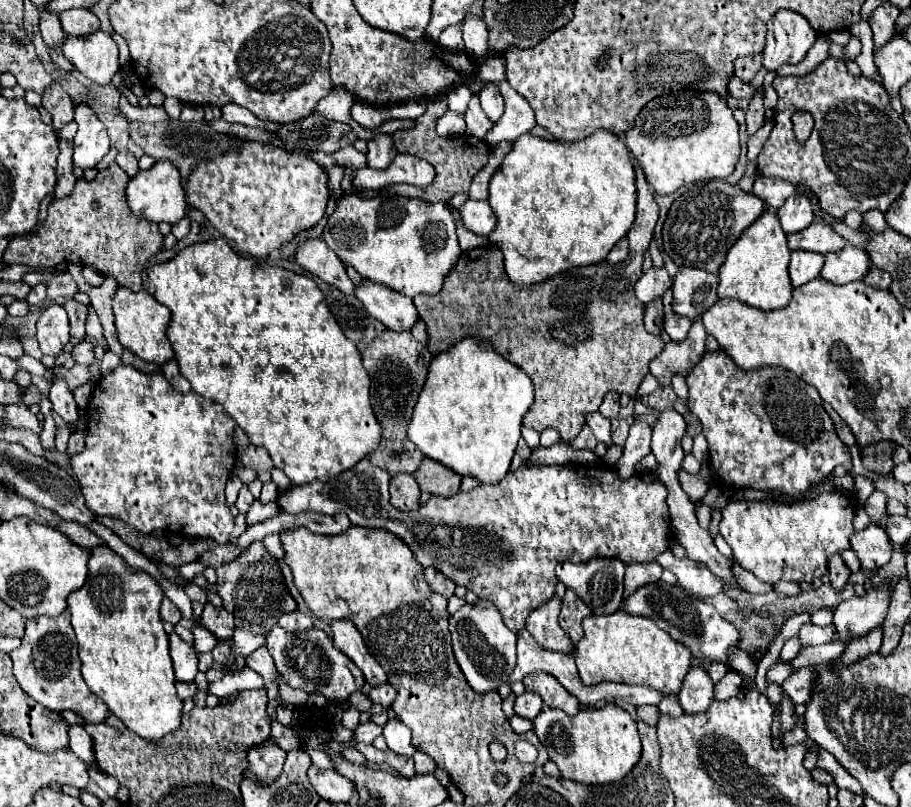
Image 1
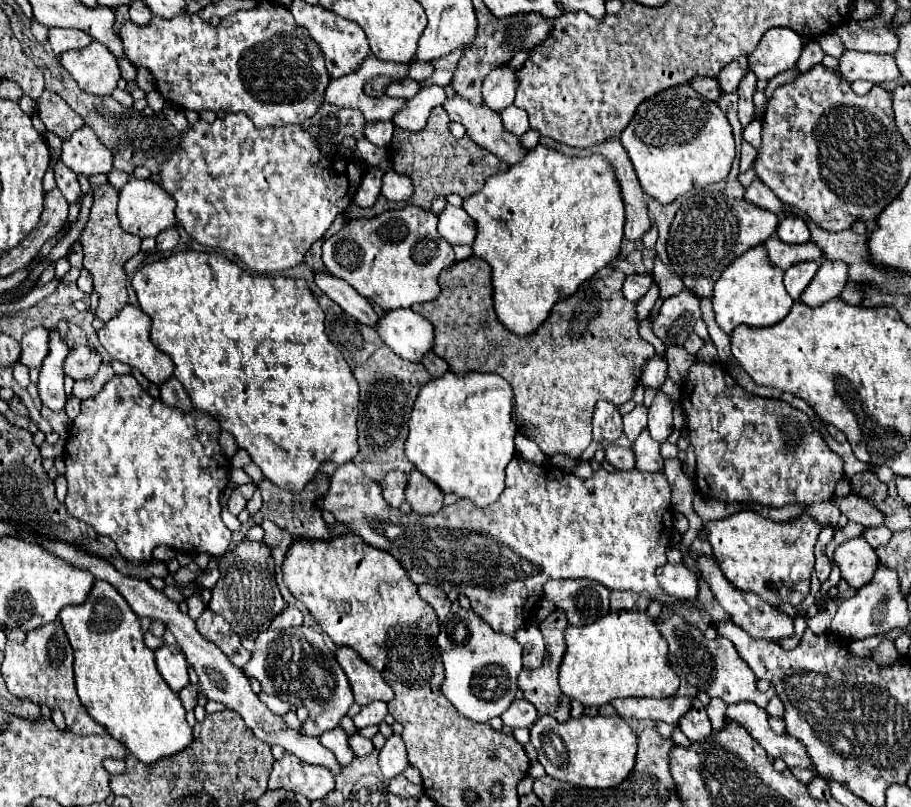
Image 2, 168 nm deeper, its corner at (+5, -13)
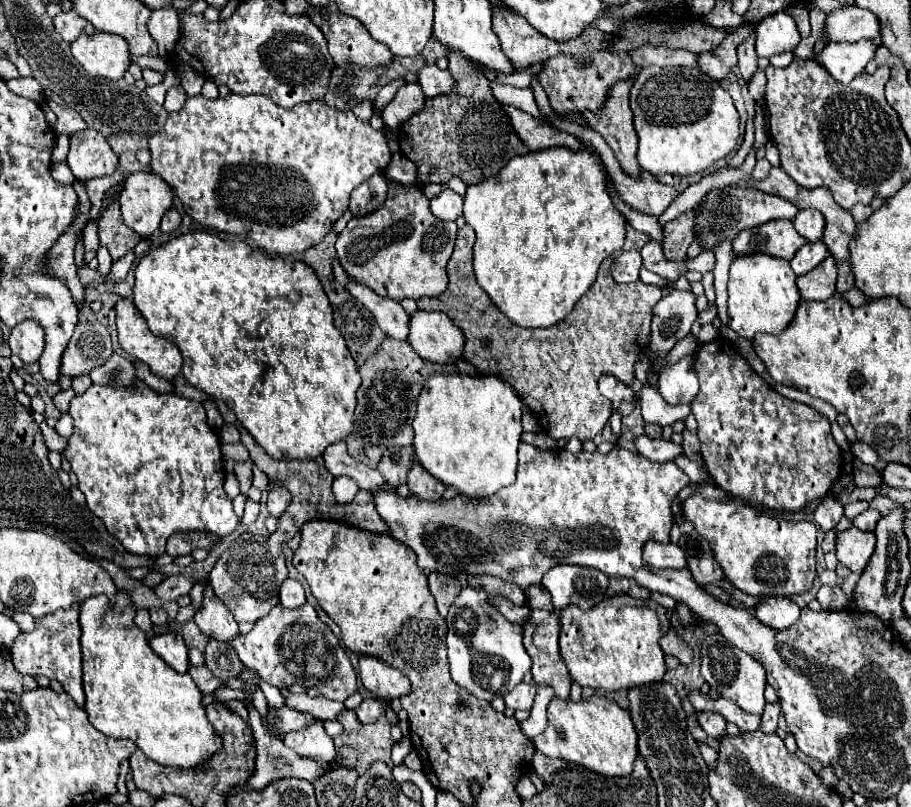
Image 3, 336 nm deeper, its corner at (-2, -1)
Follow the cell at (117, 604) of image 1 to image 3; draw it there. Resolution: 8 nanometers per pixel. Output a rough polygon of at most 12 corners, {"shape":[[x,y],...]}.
{"shape":[[125,589],[81,603],[85,711],[163,767],[219,751]]}

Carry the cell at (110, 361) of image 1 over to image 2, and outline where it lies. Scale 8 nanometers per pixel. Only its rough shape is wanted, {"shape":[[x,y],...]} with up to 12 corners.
{"shape":[[88,345],[70,349],[64,375],[74,381],[92,377],[102,365]]}

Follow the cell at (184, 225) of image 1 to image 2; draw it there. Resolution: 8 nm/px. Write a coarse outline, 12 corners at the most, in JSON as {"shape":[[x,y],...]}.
{"shape":[[176,227],[156,237],[158,251],[170,251],[178,243]]}

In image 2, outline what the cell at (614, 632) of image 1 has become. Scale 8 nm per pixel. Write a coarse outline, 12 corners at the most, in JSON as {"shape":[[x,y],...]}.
{"shape":[[646,613],[564,629],[558,685],[584,707],[680,679]]}

